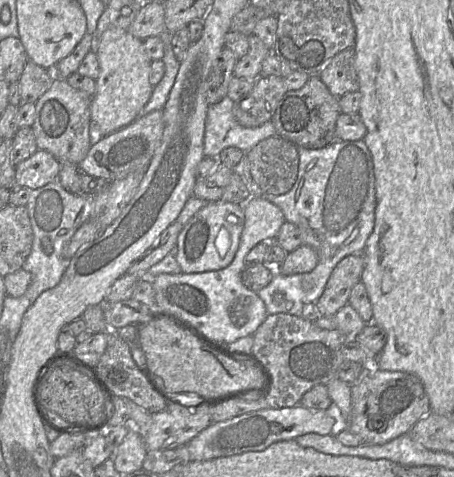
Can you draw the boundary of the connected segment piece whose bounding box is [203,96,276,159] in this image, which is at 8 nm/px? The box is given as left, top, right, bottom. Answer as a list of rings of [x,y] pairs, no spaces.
[[[225,97],[209,105],[204,130],[204,156],[215,158],[228,147],[236,147],[248,153],[260,141],[276,135],[272,121],[254,128],[241,126],[233,115],[234,102]]]

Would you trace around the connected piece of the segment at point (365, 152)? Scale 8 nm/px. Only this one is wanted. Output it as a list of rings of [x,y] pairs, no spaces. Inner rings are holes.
[[[364,139],[355,140],[355,141],[334,141],[331,144],[329,144],[321,149],[307,149],[307,148],[303,148],[303,147],[297,147],[297,148],[298,148],[298,153],[299,153],[299,167],[298,167],[297,177],[296,177],[296,180],[295,180],[291,190],[283,195],[276,196],[276,195],[270,195],[270,194],[263,193],[260,190],[260,188],[258,187],[258,185],[254,182],[254,180],[251,176],[251,173],[249,171],[249,162],[248,162],[247,187],[249,189],[251,197],[264,198],[264,199],[268,200],[269,202],[273,203],[274,205],[276,205],[277,207],[279,207],[282,210],[282,212],[284,213],[285,220],[287,222],[295,224],[301,230],[301,232],[303,234],[304,245],[311,246],[316,251],[316,253],[318,255],[317,266],[311,272],[308,272],[308,273],[301,273],[301,274],[294,274],[294,275],[287,276],[287,275],[282,275],[279,272],[276,272],[274,269],[274,276],[273,276],[271,282],[269,283],[269,285],[266,286],[265,288],[259,290],[258,292],[256,292],[257,296],[261,300],[263,300],[263,302],[266,306],[266,310],[267,310],[268,315],[289,314],[292,316],[301,317],[303,307],[306,304],[312,304],[312,303],[315,304],[316,301],[321,297],[321,295],[323,294],[325,287],[327,285],[328,279],[329,279],[332,271],[336,267],[336,265],[342,259],[344,259],[345,257],[347,257],[349,255],[362,255],[363,254],[367,239],[369,238],[371,233],[373,232],[374,225],[375,225],[375,209],[376,209],[377,202],[376,202],[374,166],[373,166],[371,152],[368,149],[367,145],[365,144]],[[276,293],[283,294],[282,303],[280,303],[280,304],[274,302],[273,296]]]

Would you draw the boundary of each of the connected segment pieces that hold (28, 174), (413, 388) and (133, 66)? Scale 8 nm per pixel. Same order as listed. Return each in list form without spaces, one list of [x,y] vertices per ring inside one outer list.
[[[37,150],[30,158],[15,167],[18,188],[36,190],[57,181],[61,163],[49,152]]]
[[[365,366],[350,388],[352,410],[347,430],[360,436],[365,445],[386,444],[408,433],[420,419],[431,413],[424,386],[413,374],[382,371],[375,366]]]
[[[127,29],[105,31],[92,50],[100,66],[96,91],[90,101],[90,137],[93,145],[131,124],[149,101],[153,86],[149,82],[151,60],[145,53],[142,40],[131,35]]]

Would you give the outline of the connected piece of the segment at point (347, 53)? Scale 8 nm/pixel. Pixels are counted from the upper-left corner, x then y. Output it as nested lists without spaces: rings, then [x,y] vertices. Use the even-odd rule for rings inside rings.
[[[349,47],[335,55],[320,72],[319,78],[336,97],[359,90],[355,69],[355,49]]]

